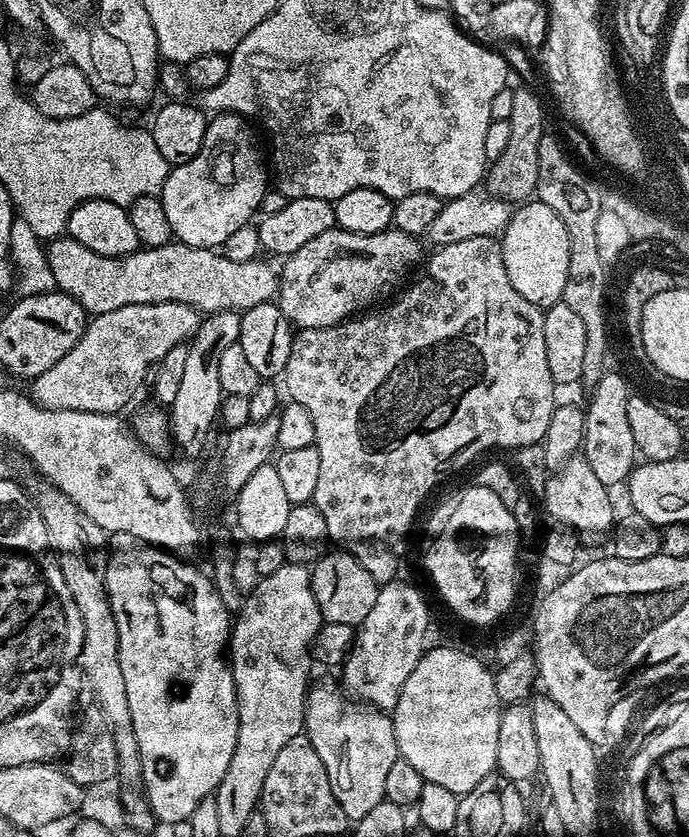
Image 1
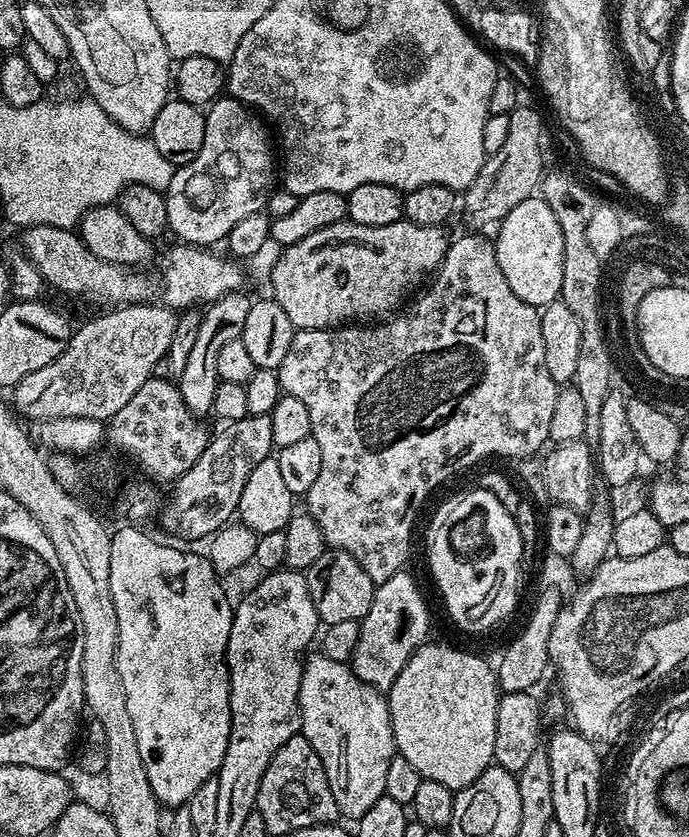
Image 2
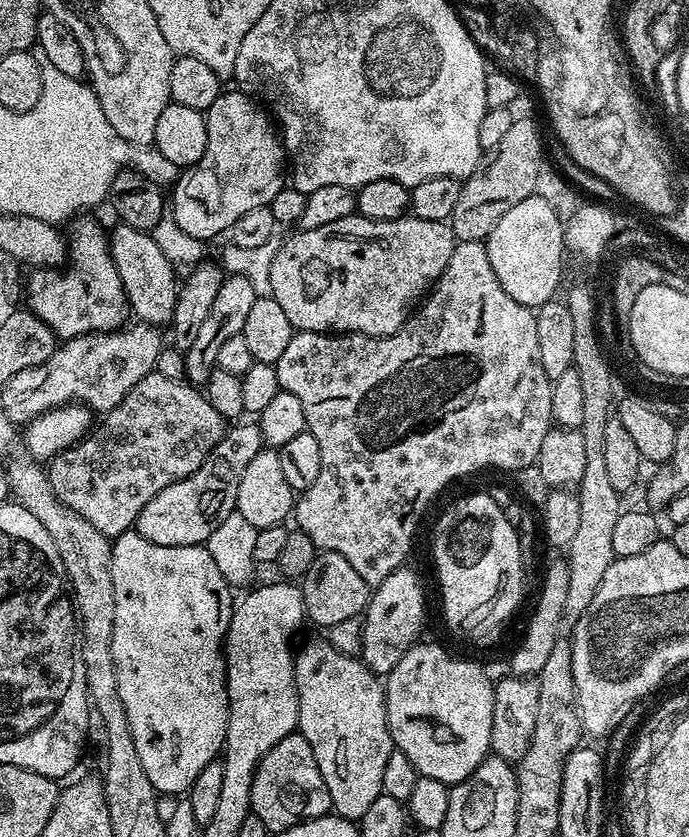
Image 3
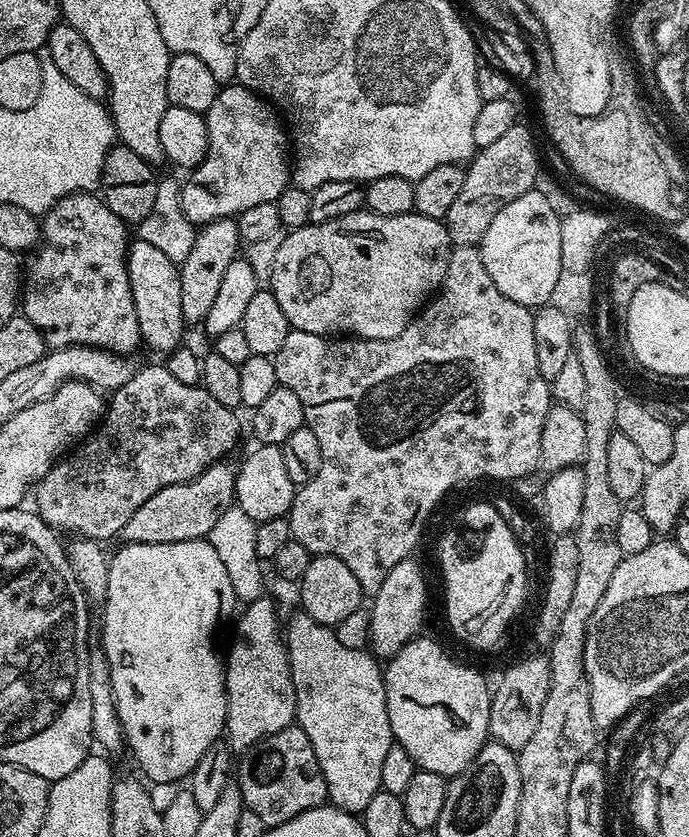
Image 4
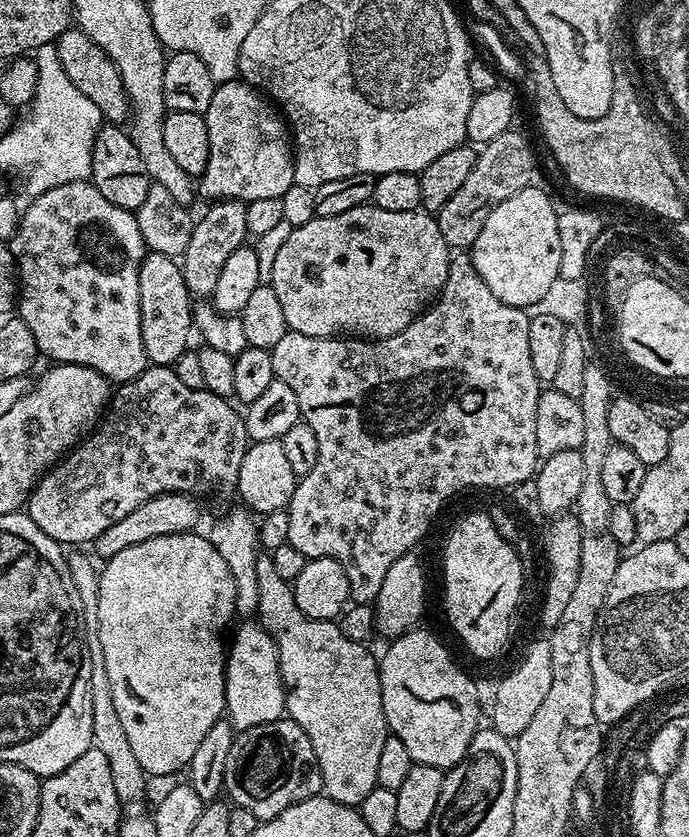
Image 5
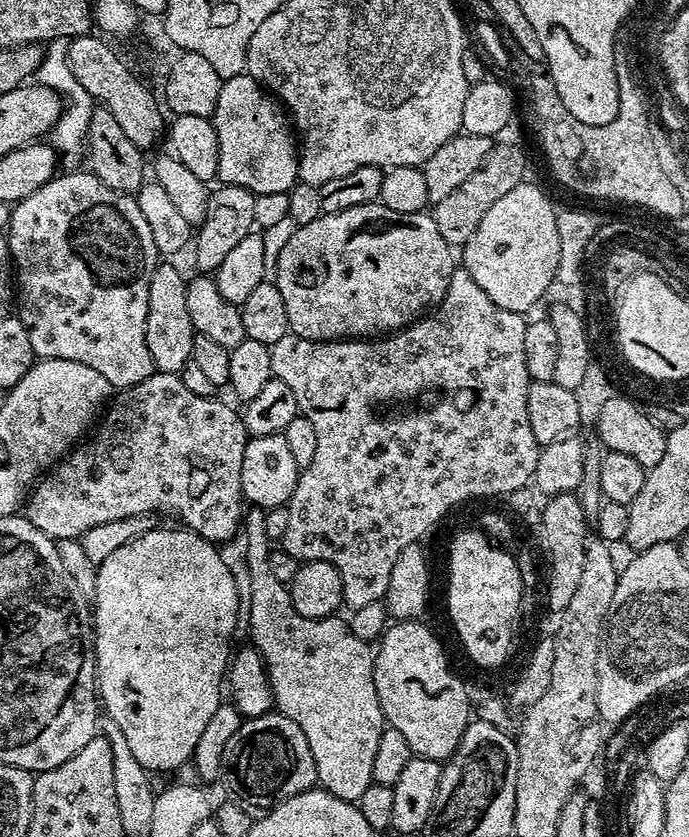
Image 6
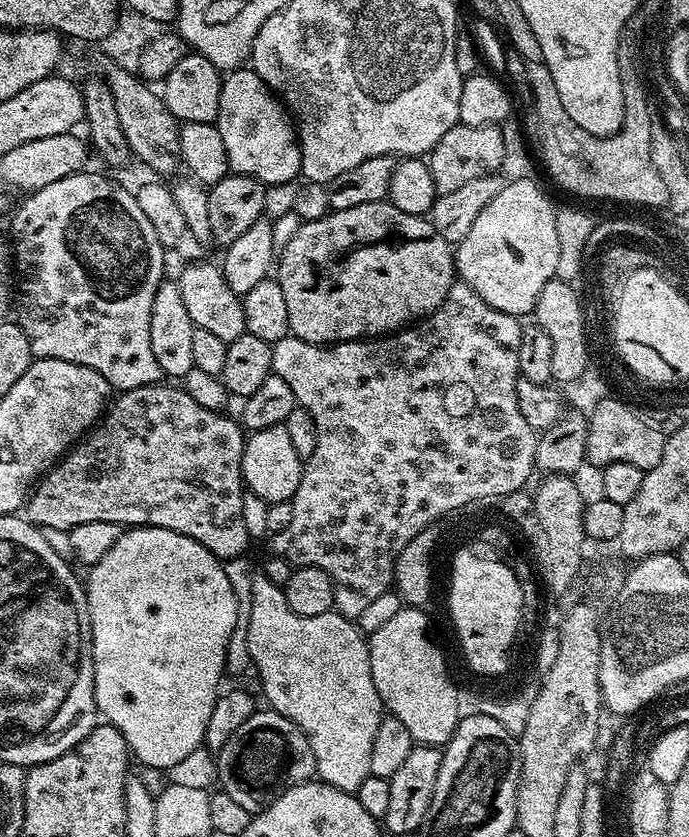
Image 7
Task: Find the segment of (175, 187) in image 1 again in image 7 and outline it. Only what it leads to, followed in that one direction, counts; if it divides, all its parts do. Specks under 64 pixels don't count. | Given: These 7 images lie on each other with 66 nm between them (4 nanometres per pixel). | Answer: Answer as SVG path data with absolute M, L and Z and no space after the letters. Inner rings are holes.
M241 66L227 73L222 79L222 95L218 98L218 118L215 123L218 134L226 146L229 169L238 176L253 176L265 186L269 184L290 184L301 175L300 142L296 135L296 125L275 92L258 78L251 67Z

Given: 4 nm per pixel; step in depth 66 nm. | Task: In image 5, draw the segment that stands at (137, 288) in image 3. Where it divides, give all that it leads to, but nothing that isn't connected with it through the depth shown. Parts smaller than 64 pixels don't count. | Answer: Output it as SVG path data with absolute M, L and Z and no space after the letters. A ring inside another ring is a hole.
M148 252L140 267L140 321L142 346L146 346L149 361L156 366L172 366L182 353L189 351L188 339L194 336L192 310L194 297L188 293L186 278L180 264L166 254Z

